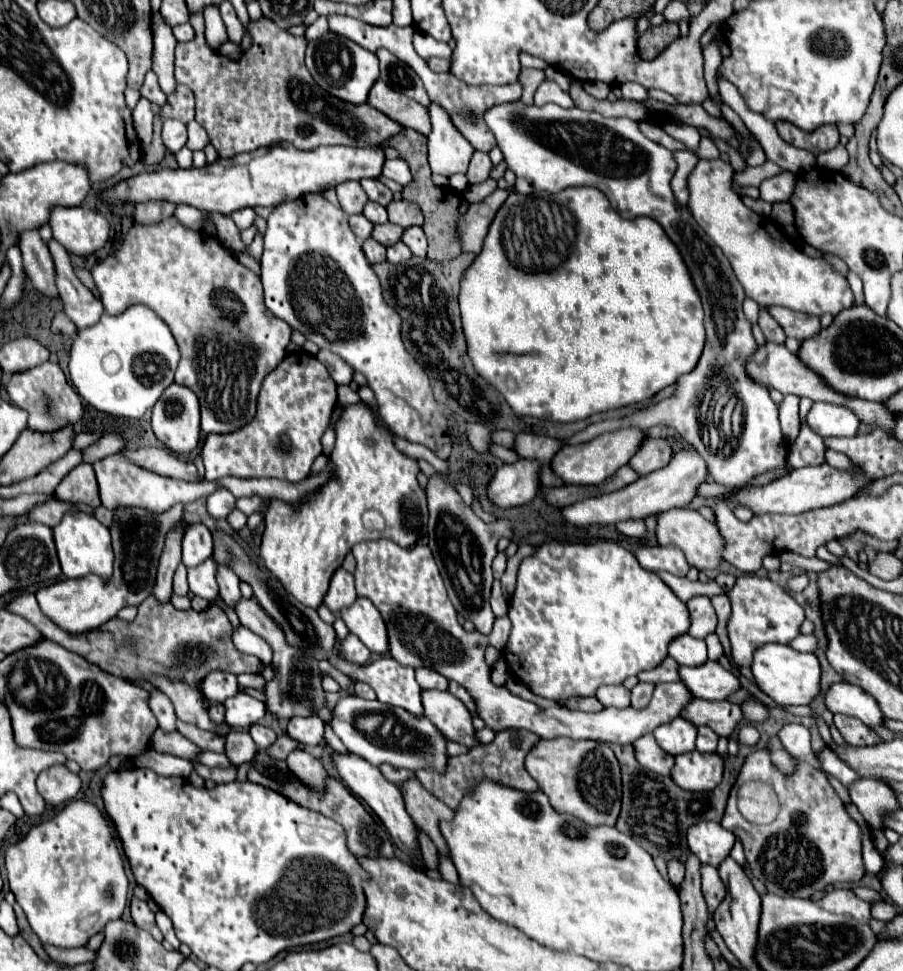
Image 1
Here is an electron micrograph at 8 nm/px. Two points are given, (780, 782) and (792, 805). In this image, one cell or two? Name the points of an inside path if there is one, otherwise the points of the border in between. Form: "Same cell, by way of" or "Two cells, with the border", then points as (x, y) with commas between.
Same cell, by way of (784, 793)

